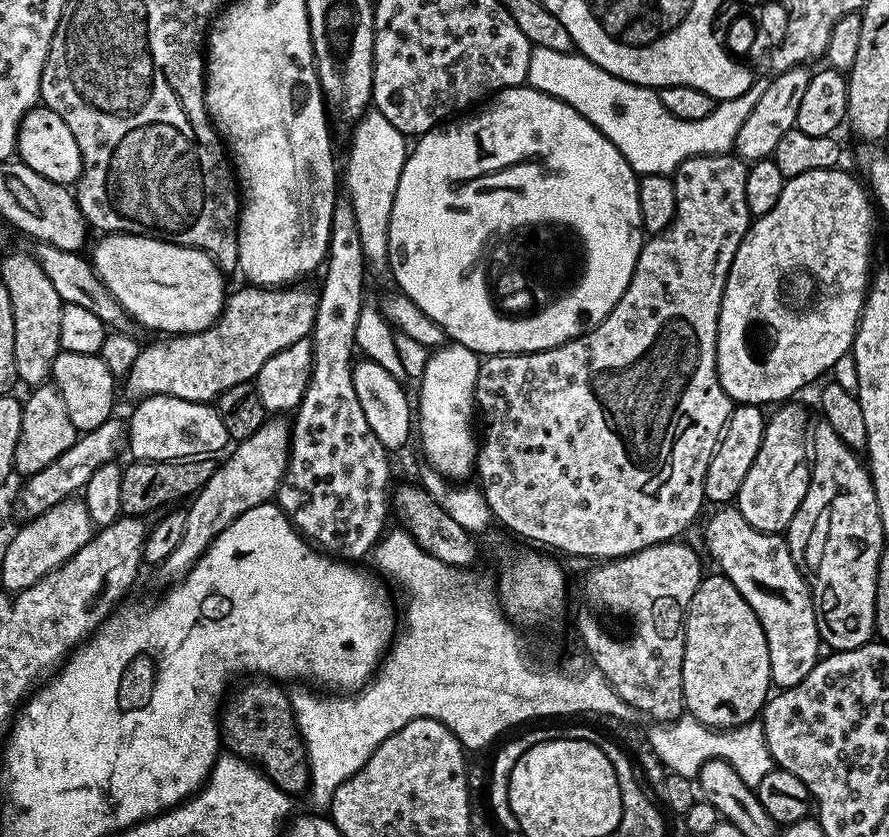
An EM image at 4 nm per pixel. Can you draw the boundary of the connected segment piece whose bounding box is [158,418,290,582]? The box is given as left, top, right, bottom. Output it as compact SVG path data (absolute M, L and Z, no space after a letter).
M272 418L250 438L239 441L223 457L224 464L222 460L210 479L200 487L200 491L191 497L189 504L192 505L187 505L186 508L186 534L182 534L182 542L178 542L174 554L170 554L158 565L162 579L175 582L184 577L196 565L196 559L208 551L214 538L222 534L226 526L230 526L230 522L246 514L246 510L259 504L267 504L275 497L284 471L288 468L289 443L289 421L284 418Z

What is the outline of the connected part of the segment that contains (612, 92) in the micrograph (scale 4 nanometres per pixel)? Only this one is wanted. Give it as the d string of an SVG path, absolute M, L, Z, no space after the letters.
M533 47L530 54L526 84L578 110L578 114L586 117L624 155L632 171L640 176L675 173L676 167L691 156L731 153L738 130L757 105L765 87L763 83L754 82L746 94L738 94L738 98L733 100L719 101L715 110L706 114L706 118L686 122L682 118L674 118L674 114L662 106L659 91L626 82L575 51L538 47Z

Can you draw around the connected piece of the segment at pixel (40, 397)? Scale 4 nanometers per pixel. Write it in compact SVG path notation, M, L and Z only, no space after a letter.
M45 382L35 385L28 397L23 397L20 413L22 414L22 426L18 434L18 442L12 459L13 469L21 472L21 477L27 478L38 474L38 470L46 470L54 458L66 454L70 446L74 446L77 438L77 430L74 422L70 422L70 414L66 410L66 402L62 402L62 394L55 384Z

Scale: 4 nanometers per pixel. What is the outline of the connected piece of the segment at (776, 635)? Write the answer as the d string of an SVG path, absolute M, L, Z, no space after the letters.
M720 506L704 524L704 544L710 555L716 559L719 571L746 598L748 605L754 610L758 622L762 622L762 630L766 634L766 642L770 650L770 670L772 682L777 689L793 688L814 670L816 661L821 659L822 641L816 625L816 611L812 608L812 593L808 590L808 581L800 573L800 567L788 549L787 539L783 535L754 530L742 518L742 514L734 506Z

